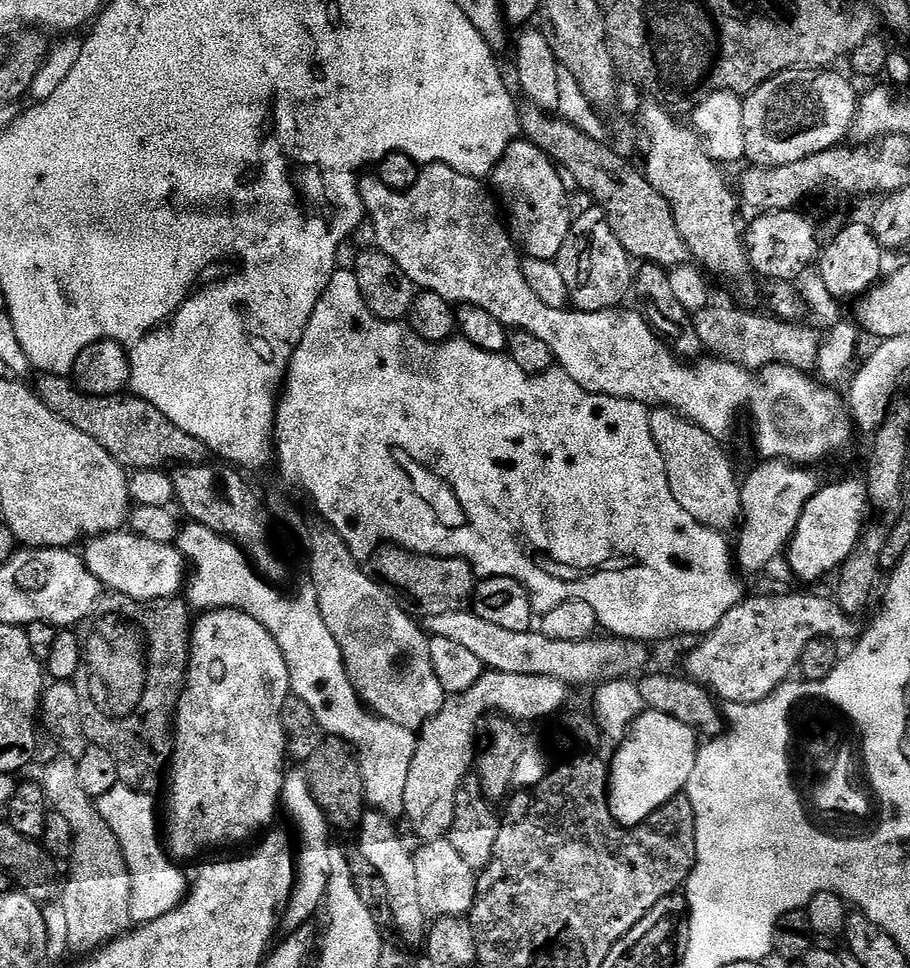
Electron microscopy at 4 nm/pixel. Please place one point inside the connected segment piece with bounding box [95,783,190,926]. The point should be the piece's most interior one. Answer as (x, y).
(157, 885)

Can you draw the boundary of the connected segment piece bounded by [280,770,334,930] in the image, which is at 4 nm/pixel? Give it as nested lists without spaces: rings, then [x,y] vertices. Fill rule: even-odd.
[[[289,771],[284,777],[284,788],[280,791],[283,811],[288,811],[292,824],[296,827],[295,835],[298,837],[298,855],[296,861],[296,887],[292,889],[292,897],[288,900],[287,908],[282,912],[282,924],[288,930],[298,929],[313,919],[316,911],[321,911],[328,895],[328,871],[334,862],[332,848],[328,845],[328,832],[330,825],[328,817],[318,806],[308,785],[303,771]],[[300,835],[300,840],[299,836]]]

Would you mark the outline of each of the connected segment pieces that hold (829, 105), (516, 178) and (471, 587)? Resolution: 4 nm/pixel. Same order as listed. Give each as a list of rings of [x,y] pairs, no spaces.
[[[791,68],[785,72],[779,72],[774,78],[770,78],[766,82],[762,82],[762,86],[758,86],[753,92],[747,93],[743,97],[744,109],[742,110],[742,126],[746,134],[746,150],[744,151],[747,163],[758,168],[773,168],[774,166],[786,166],[790,162],[802,162],[802,158],[810,158],[819,152],[825,152],[831,148],[843,145],[844,139],[849,139],[852,126],[856,122],[856,114],[858,111],[858,91],[840,72],[832,72],[836,70],[821,70],[819,68]]]
[[[517,138],[496,163],[490,184],[493,184],[491,187],[498,196],[500,191],[499,199],[506,213],[510,235],[525,257],[555,261],[556,255],[562,250],[562,242],[566,242],[566,234],[570,234],[574,212],[568,209],[569,185],[566,180],[564,185],[563,179],[565,177],[561,169],[553,164],[552,159],[538,146],[523,138]]]
[[[385,544],[376,549],[370,563],[370,579],[383,586],[394,602],[420,618],[463,612],[476,595],[476,572],[460,556],[429,556],[399,548],[397,544]]]

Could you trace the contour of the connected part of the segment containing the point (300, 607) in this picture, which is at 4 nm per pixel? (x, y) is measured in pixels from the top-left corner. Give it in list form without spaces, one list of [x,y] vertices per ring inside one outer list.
[[[185,523],[180,529],[178,547],[185,561],[190,565],[190,575],[186,580],[186,599],[197,613],[213,612],[219,608],[237,608],[239,612],[250,614],[278,642],[282,654],[286,658],[286,666],[290,670],[292,683],[291,695],[297,696],[314,714],[317,724],[328,736],[339,736],[349,745],[360,761],[360,773],[364,779],[364,794],[367,803],[375,811],[393,818],[404,816],[404,799],[406,798],[406,778],[410,770],[410,762],[414,758],[417,733],[411,728],[394,726],[394,722],[383,720],[375,712],[369,710],[357,696],[350,678],[346,674],[346,666],[342,658],[342,650],[338,650],[338,642],[334,642],[334,634],[326,626],[325,619],[318,606],[318,594],[310,580],[304,581],[292,596],[279,592],[279,587],[265,580],[248,559],[243,548],[228,537],[210,530],[201,524]]]

